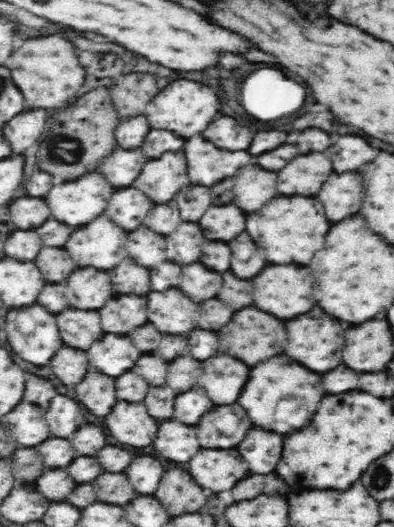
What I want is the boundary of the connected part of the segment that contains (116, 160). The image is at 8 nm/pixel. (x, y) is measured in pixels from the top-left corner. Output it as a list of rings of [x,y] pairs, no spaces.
[[[117,149],[103,159],[103,163],[99,165],[99,173],[103,173],[111,185],[129,187],[141,173],[145,161],[147,159],[141,149]]]

